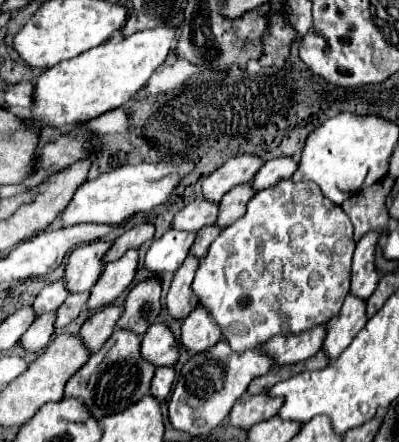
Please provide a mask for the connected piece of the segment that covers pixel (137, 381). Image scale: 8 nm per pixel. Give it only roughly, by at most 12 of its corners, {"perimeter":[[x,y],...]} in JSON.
{"perimeter":[[115,328],[71,376],[65,396],[91,416],[147,396],[155,366],[141,336]]}

